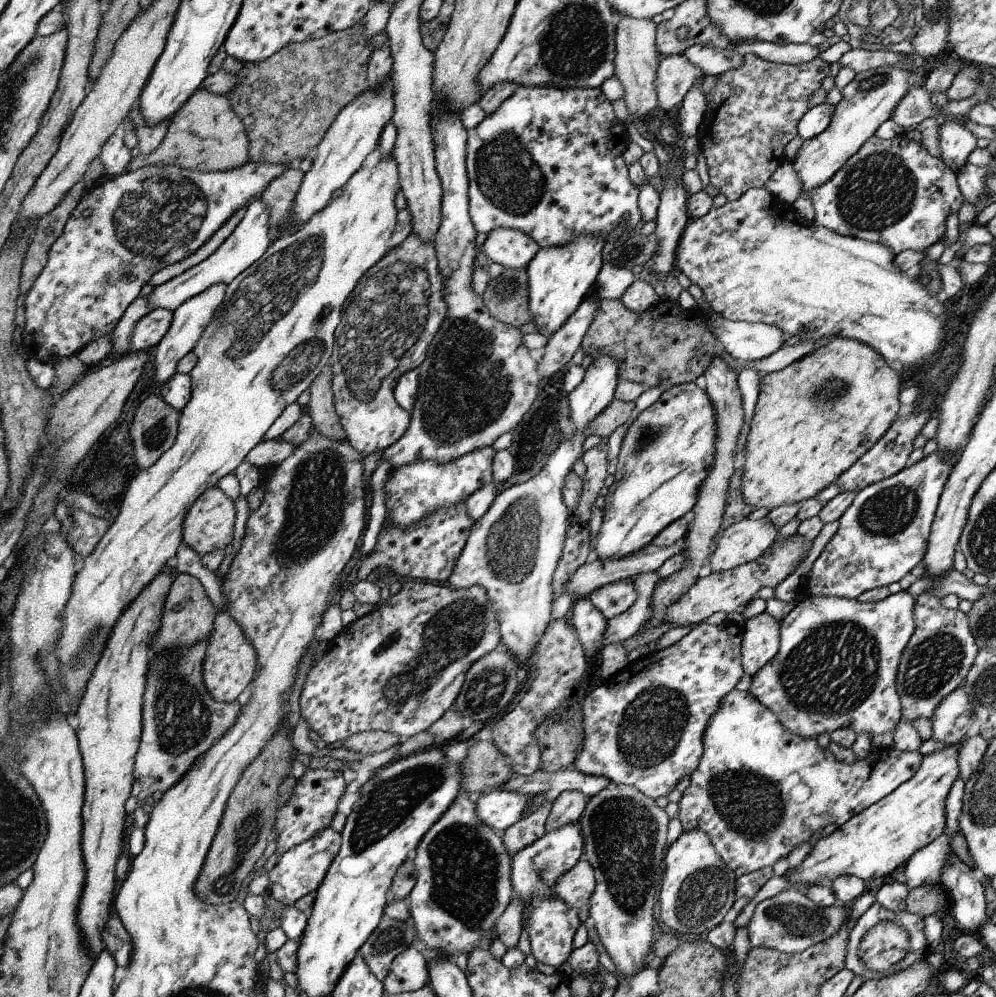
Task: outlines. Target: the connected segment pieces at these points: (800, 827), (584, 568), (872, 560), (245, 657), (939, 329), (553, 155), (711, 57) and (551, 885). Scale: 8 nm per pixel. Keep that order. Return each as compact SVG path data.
M736 687L723 696L719 709L711 717L712 726L708 726L708 742L703 742L703 746L708 746L708 750L703 750L704 762L699 762L700 770L696 770L696 774L690 777L690 785L682 793L681 800L678 803L678 818L681 820L684 831L698 829L709 834L716 852L737 877L750 874L759 868L772 867L776 860L787 858L795 847L808 841L816 830L820 830L827 824L832 827L843 825L856 813L862 812L871 804L882 800L902 783L910 780L916 774L924 758L920 751L901 751L896 748L890 748L883 751L878 760L868 760L865 757L860 760L856 759L852 765L843 764L836 760L830 749L820 747L816 739L803 739L787 731L783 727L783 723L779 721L779 718L776 718L776 715L771 710L760 704L760 701L757 701L753 694L750 694L750 691L741 691Z
M685 538L680 539L671 547L660 548L652 544L644 546L639 552L632 553L623 557L602 559L596 555L592 555L588 560L576 570L567 582L565 590L575 598L588 597L590 593L596 589L600 589L609 582L614 582L620 579L635 579L638 575L646 573L654 573L655 570L668 558L675 554L682 553L685 549Z
M934 451L890 478L862 488L839 517L838 531L813 563L811 571L801 578L802 594L857 599L870 589L898 582L918 566L927 549L939 498L958 456L958 451L951 455Z
M220 612L215 616L214 628L209 636L206 658L203 662L203 682L213 698L223 703L234 702L258 672L258 652L247 638L242 624L230 614Z
M756 187L748 189L735 201L727 201L719 208L712 207L710 212L702 218L689 222L684 236L680 239L678 249L676 249L675 272L684 273L692 281L692 284L700 286L707 302L712 307L712 313L718 313L725 319L776 325L785 332L786 337L796 336L797 334L801 337L800 334L806 334L804 340L800 340L800 343L804 344L808 344L809 341L806 340L818 340L818 338L830 334L834 334L836 337L856 339L878 351L880 356L886 359L886 362L890 362L890 366L894 370L903 370L903 378L907 378L921 371L924 364L936 354L937 350L944 347L944 327L949 319L948 310L945 308L950 305L950 302L941 293L939 295L931 295L925 286L916 282L915 278L912 277L912 273L900 272L894 266L894 258L895 256L888 247L882 246L880 243L871 243L864 239L845 237L844 235L829 231L826 227L820 226L816 221L800 216L792 206L792 203L780 200L766 187Z
M518 86L512 96L509 96L498 108L486 115L482 122L475 128L468 130L467 141L467 175L470 179L470 215L477 232L484 232L484 237L492 229L504 227L524 231L531 235L540 247L566 245L567 242L574 241L580 235L599 234L607 241L608 235L628 216L628 230L633 230L631 224L636 224L640 220L639 190L632 186L628 178L628 168L623 159L626 144L630 144L631 139L626 134L625 124L618 120L610 100L604 96L600 87L588 88L567 88L563 89L555 86Z
M700 45L691 46L686 49L683 55L688 57L690 62L702 68L706 75L720 76L729 70L736 70L744 65L744 56L738 50L718 50Z
M572 824L547 832L542 838L512 856L511 883L515 891L514 896L522 899L524 911L526 908L530 911L528 920L522 918L522 930L524 927L529 934L532 956L537 962L557 969L574 952L574 936L576 932L583 930L583 927L578 919L578 910L558 898L555 886L567 870L583 859L584 846L582 828L579 824Z

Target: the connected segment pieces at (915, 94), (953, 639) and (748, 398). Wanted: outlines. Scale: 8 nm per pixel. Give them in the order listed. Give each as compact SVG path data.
M913 84L909 86L908 92L904 94L902 100L898 102L891 118L902 128L916 126L925 118L936 118L938 123L943 122L943 118L939 118L937 107L932 104L928 97L928 92L924 87L915 87Z
M922 594L916 597L914 605L916 630L912 633L904 652L902 653L896 679L896 688L900 695L903 720L912 722L915 718L930 719L935 706L953 690L962 686L966 675L979 653L974 636L969 627L967 614L959 609L947 609L941 604L941 598L936 594Z
M742 369L736 377L745 414L744 426L738 439L737 453L745 448L747 434L749 433L749 424L751 423L751 418L761 391L761 377L760 372L756 369Z

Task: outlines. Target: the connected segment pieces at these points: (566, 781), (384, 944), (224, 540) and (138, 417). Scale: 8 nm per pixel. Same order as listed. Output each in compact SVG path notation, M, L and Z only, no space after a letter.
M575 768L556 770L556 772L538 769L531 775L521 775L520 773L512 775L496 789L516 791L525 795L544 793L546 800L553 803L563 791L580 792L590 798L596 793L602 792L608 785L610 785L608 779L584 774Z
M384 914L357 954L366 959L372 974L383 981L390 972L394 958L405 948L412 947L412 942L417 938L417 930L410 919L390 919Z
M213 486L192 505L186 520L183 522L183 542L192 547L200 556L213 550L226 550L232 544L234 536L234 504L222 489Z
M156 392L147 396L140 403L130 426L130 438L128 441L132 443L135 462L141 469L150 468L175 444L179 432L180 417L181 411L176 410L175 407L171 407Z

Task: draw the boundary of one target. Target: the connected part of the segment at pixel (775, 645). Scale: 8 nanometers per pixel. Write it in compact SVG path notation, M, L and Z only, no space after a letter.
M766 611L744 624L741 642L741 665L743 672L754 676L779 649L779 620Z

